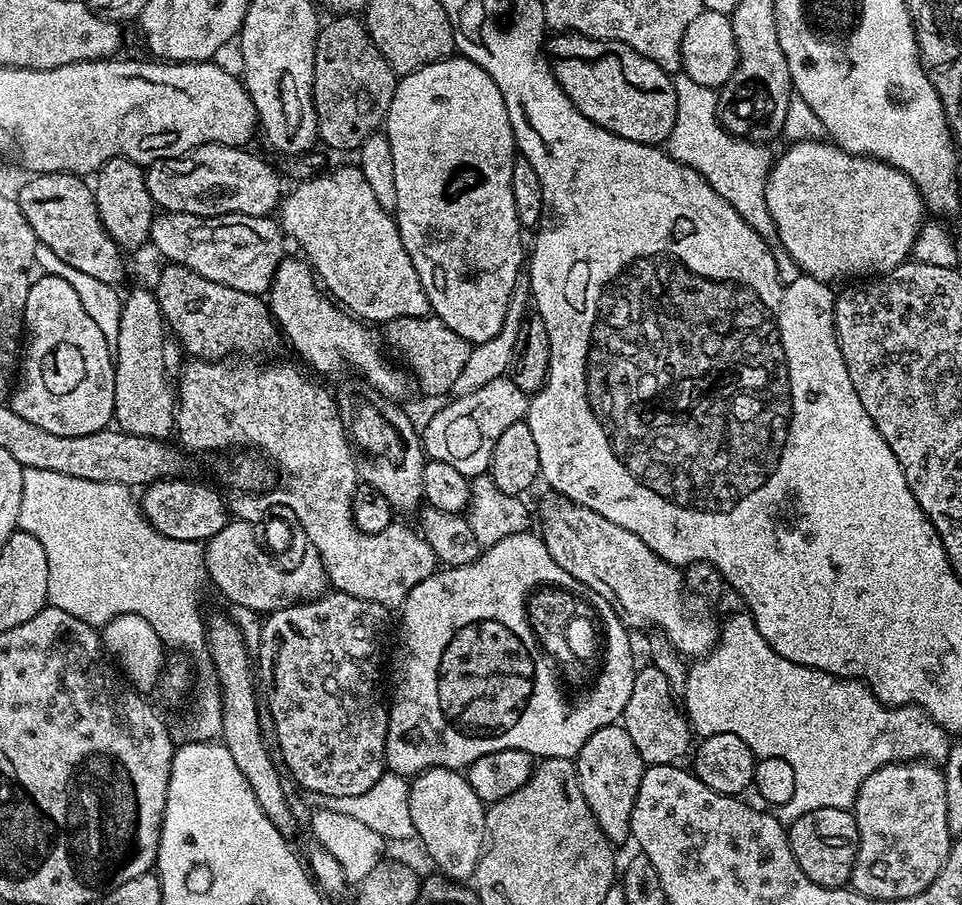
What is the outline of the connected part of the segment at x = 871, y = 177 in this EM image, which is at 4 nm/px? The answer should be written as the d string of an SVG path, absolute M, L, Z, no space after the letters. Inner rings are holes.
M807 140L785 149L781 156L775 157L764 186L764 197L776 227L775 239L780 240L779 247L788 253L803 275L832 282L835 276L848 276L851 272L883 274L912 256L926 205L920 199L920 189L906 174L880 160L845 152L831 142Z

